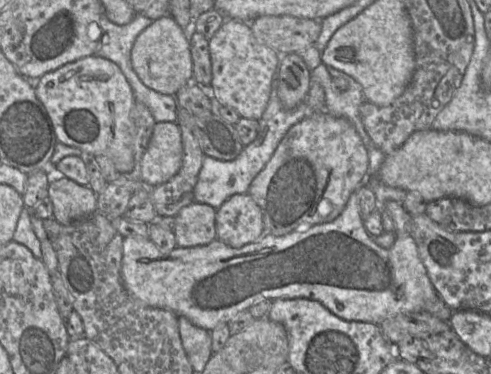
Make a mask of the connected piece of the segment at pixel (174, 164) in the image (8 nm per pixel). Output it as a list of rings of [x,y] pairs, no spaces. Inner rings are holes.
[[[156,123],[141,161],[142,182],[152,188],[169,181],[179,171],[182,159],[182,135],[178,123]]]

